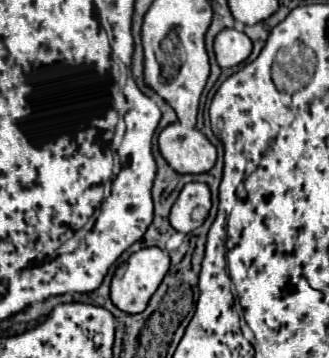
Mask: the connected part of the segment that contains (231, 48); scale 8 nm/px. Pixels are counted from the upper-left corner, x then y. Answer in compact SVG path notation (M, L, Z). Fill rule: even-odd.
M225 28L215 36L215 56L221 68L233 68L245 62L251 54L251 40L245 32L235 28Z

